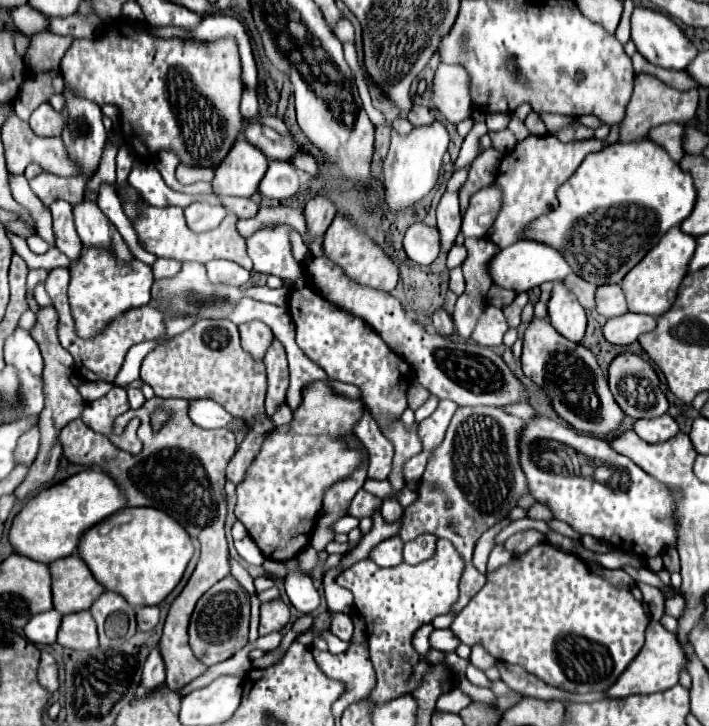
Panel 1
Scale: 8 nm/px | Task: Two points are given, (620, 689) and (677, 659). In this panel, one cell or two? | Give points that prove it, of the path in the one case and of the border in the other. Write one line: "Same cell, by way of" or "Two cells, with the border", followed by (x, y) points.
Same cell, by way of (665, 658)

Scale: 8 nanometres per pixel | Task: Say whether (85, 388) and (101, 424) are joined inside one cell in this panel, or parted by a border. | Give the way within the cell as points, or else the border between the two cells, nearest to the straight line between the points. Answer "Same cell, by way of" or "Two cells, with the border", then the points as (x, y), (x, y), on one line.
Two cells, with the border (85, 402), (95, 401), (96, 399), (99, 399), (100, 397), (107, 395), (110, 392), (110, 389), (112, 389), (112, 387), (115, 386)

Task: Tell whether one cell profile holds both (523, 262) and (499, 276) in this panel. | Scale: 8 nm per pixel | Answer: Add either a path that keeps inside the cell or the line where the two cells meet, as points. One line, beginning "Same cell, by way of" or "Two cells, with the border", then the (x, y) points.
Same cell, by way of (522, 261)

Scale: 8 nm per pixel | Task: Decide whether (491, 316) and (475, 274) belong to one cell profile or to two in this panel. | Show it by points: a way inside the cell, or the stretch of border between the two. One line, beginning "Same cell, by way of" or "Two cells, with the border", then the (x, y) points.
Two cells, with the border (471, 340), (471, 334), (474, 330), (474, 327), (476, 326), (477, 320), (479, 319), (480, 313), (488, 304)

